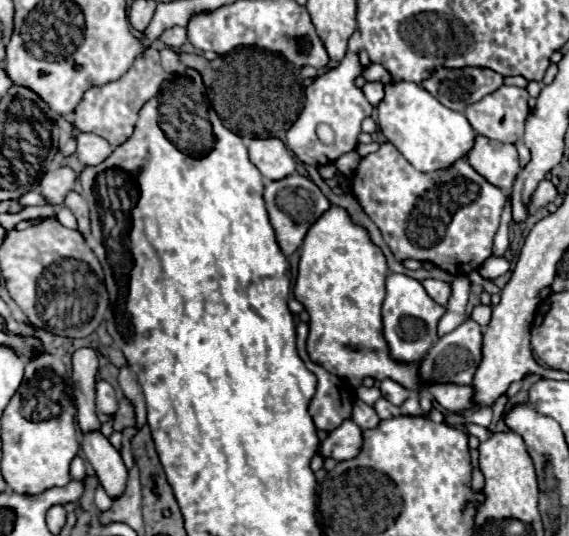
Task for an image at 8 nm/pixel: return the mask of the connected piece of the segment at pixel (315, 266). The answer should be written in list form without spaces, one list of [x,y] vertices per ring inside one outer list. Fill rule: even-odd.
[[[331,205],[317,223],[307,231],[305,241],[300,247],[297,281],[295,281],[295,299],[305,305],[309,311],[309,337],[307,353],[313,363],[321,365],[329,373],[347,379],[351,385],[361,387],[365,377],[373,379],[393,379],[407,389],[417,389],[417,365],[401,365],[389,357],[387,341],[383,337],[381,323],[381,305],[385,299],[385,277],[387,263],[381,249],[369,239],[367,229],[355,225],[345,209]]]

